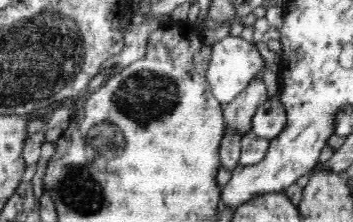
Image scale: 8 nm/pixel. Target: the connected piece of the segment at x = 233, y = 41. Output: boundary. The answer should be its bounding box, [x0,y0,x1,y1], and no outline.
[206,35,265,106]

